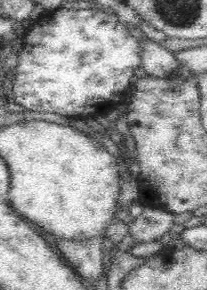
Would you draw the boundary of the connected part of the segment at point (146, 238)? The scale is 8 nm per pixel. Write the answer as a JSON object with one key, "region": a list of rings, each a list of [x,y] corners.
{"region":[[[143,205],[142,212],[128,225],[133,246],[141,242],[155,242],[174,224],[174,213]]]}

